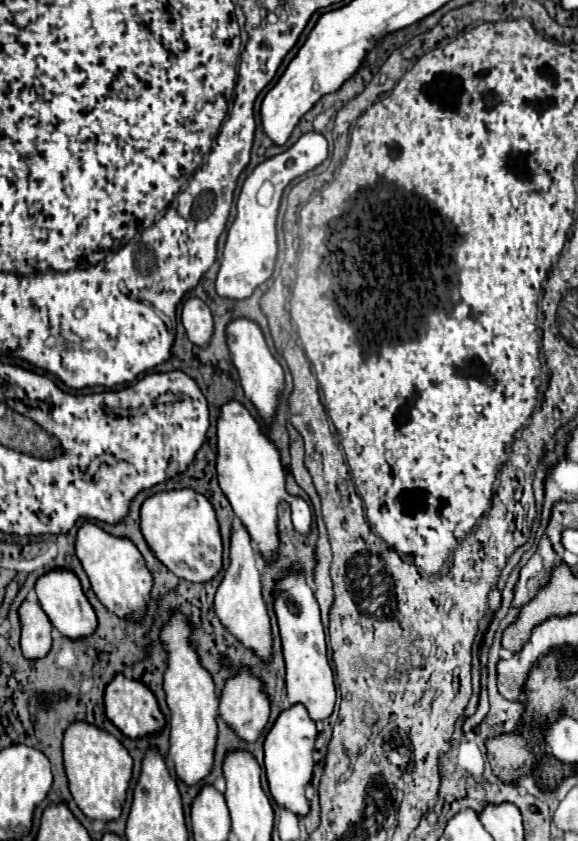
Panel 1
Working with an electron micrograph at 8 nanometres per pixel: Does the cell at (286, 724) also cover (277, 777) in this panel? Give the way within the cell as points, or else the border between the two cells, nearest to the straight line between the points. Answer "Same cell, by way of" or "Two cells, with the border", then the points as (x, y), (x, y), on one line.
Same cell, by way of (283, 751)

